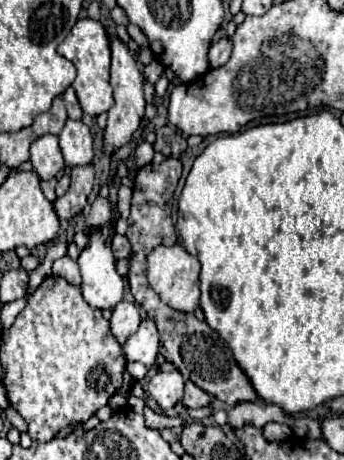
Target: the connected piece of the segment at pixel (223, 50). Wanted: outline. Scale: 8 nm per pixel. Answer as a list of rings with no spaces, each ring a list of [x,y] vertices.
[[[221,37],[217,43],[211,45],[209,51],[209,67],[221,67],[229,61],[233,49],[233,41],[229,37]]]

